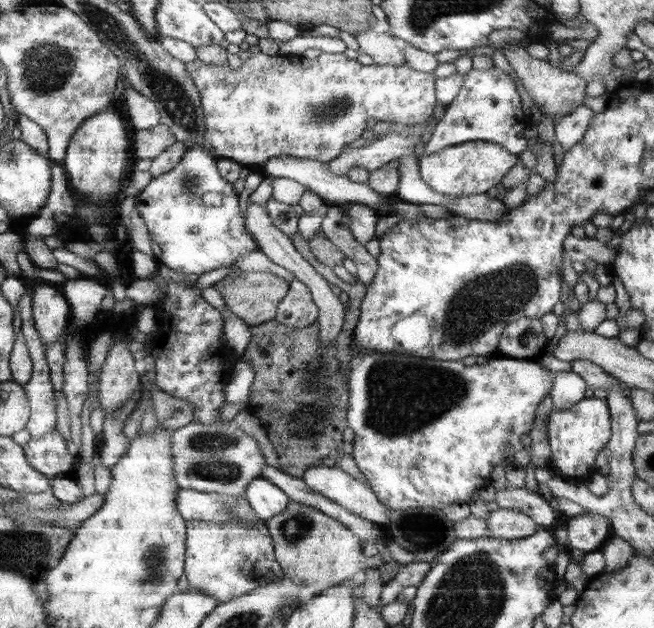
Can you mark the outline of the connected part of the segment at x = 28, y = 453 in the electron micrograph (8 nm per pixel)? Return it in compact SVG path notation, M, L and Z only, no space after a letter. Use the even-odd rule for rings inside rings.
M57 430L47 432L42 438L30 439L24 446L24 454L27 463L40 474L48 478L72 475L77 467L77 456L72 456L66 448L66 441Z

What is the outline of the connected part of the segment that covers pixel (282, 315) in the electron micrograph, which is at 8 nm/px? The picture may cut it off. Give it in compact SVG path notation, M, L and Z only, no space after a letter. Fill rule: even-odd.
M297 279L289 284L289 295L278 304L277 322L298 329L317 322L318 307L313 302L310 290Z

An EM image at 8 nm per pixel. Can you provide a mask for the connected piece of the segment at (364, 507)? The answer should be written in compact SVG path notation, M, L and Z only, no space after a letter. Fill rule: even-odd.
M314 465L305 470L302 479L311 489L330 497L366 520L381 527L390 522L389 510L378 500L377 493L345 469Z

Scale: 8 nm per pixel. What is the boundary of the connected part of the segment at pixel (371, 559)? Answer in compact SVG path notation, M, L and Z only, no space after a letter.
M289 499L289 503L280 514L272 516L264 523L273 538L273 544L276 546L276 558L278 564L285 571L285 576L289 576L298 584L305 584L305 586L316 584L318 588L312 592L314 594L319 594L317 590L326 590L330 587L337 587L342 583L350 583L354 574L358 574L362 569L379 568L382 565L382 558L379 554L376 556L364 556L362 554L360 542L354 538L352 530L346 528L342 521L336 520L320 509L312 508L310 505Z

